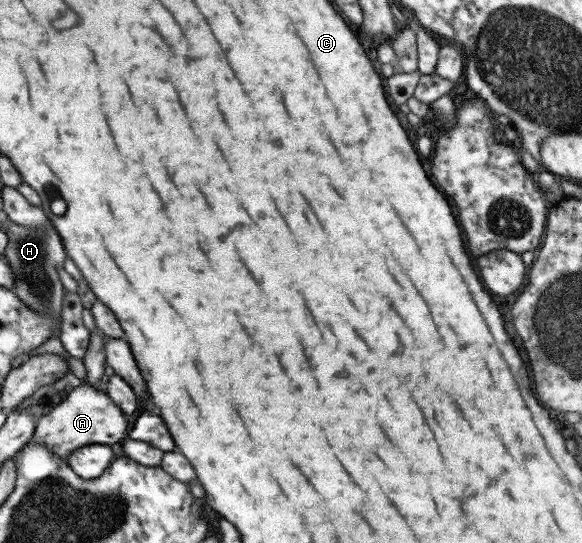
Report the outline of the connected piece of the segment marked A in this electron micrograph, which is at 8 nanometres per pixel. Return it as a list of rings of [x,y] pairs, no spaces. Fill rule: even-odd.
[[[81,383],[67,393],[65,399],[47,414],[37,419],[29,440],[41,442],[59,458],[67,459],[67,456],[77,448],[91,444],[110,446],[119,440],[123,441],[125,434],[127,434],[127,420],[121,408],[118,408],[103,390]]]

